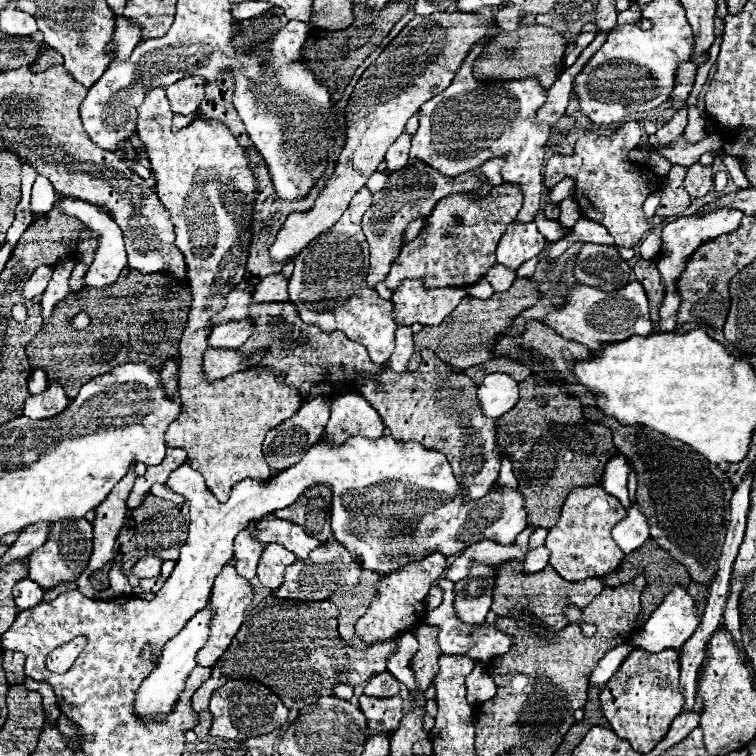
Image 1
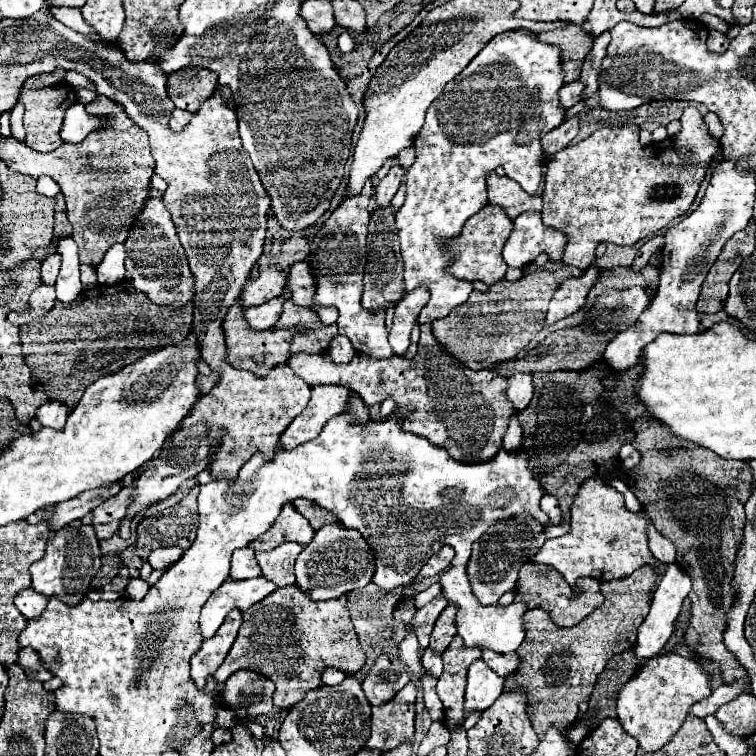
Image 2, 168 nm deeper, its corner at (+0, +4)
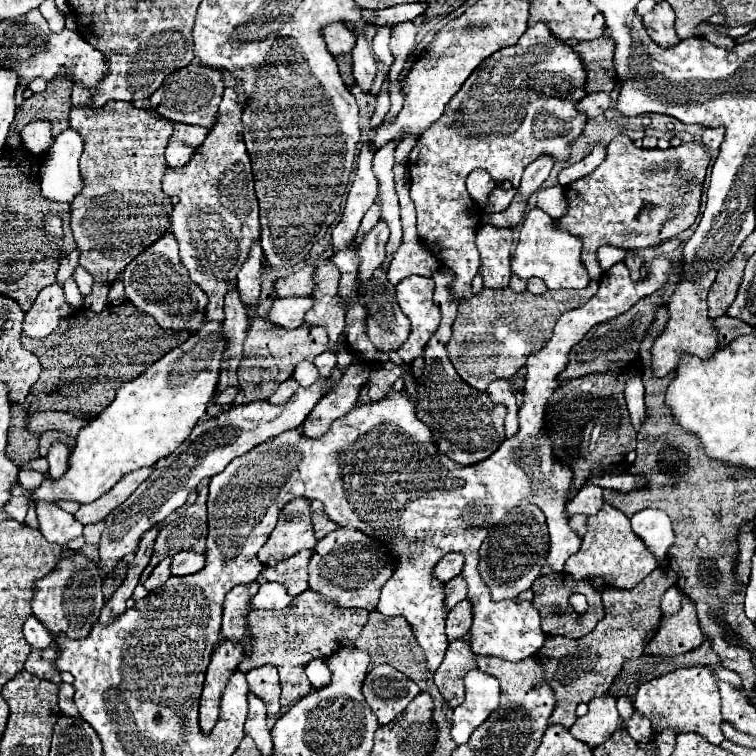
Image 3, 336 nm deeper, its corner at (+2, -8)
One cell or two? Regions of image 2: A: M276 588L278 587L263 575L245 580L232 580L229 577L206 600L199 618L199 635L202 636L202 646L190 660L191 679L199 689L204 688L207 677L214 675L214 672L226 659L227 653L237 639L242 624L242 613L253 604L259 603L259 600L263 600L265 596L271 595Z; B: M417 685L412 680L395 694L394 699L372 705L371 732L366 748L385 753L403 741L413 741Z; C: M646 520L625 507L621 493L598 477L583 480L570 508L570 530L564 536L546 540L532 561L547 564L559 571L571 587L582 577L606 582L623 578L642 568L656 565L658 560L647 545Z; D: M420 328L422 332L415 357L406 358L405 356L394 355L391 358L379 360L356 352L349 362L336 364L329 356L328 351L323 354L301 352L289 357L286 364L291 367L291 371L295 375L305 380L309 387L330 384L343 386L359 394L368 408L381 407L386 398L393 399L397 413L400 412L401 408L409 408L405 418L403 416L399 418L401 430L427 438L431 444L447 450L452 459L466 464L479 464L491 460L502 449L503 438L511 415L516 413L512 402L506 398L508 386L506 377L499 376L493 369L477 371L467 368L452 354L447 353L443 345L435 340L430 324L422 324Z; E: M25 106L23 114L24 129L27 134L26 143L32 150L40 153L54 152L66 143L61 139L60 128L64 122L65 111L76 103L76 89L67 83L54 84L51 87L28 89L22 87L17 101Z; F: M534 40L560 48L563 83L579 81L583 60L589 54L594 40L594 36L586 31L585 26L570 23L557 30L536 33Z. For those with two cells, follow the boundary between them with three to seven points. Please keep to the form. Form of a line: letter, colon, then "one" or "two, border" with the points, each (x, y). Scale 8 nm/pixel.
A: two, border (242, 612), (235, 607), (225, 617), (216, 631), (208, 639), (202, 641)
B: one
C: one
D: one
E: one
F: one

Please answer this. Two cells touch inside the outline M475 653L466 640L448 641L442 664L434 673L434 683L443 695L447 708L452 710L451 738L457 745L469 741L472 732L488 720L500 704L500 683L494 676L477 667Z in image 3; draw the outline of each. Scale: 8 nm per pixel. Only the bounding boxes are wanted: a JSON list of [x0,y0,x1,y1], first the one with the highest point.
[[434,640,477,710],[451,668,500,745]]

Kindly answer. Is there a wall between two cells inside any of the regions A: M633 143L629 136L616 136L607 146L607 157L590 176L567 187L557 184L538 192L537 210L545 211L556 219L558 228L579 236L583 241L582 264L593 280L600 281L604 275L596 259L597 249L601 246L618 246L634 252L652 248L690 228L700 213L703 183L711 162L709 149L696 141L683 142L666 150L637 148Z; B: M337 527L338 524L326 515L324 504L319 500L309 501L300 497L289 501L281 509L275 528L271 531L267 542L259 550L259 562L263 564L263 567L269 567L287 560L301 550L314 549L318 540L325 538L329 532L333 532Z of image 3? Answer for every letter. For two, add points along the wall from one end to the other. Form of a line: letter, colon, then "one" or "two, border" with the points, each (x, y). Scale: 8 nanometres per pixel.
A: two, border (566, 187), (564, 189), (567, 208), (556, 219)
B: two, border (311, 501), (309, 505), (311, 523), (314, 537), (317, 541)

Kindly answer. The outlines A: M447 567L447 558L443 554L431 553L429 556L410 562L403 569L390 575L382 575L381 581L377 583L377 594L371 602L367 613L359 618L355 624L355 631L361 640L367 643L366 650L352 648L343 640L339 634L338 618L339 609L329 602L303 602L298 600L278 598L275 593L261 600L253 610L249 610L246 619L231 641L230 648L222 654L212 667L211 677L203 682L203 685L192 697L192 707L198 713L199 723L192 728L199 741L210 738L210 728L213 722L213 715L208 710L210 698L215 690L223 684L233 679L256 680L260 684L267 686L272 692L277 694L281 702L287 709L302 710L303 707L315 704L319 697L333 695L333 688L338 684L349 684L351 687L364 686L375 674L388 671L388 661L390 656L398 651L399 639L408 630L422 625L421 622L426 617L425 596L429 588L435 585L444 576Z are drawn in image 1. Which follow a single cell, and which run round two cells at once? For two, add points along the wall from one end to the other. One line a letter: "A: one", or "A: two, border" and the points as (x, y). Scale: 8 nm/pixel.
A: two, border (400, 636), (388, 637), (368, 645)

